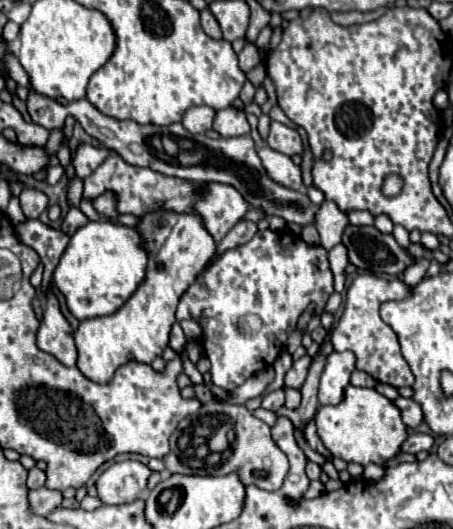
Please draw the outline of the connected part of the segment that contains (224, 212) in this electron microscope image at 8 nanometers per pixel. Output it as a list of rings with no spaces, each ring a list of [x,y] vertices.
[[[111,154],[91,176],[83,180],[83,184],[85,184],[83,198],[91,202],[99,198],[101,194],[105,194],[105,190],[113,190],[113,194],[117,196],[119,214],[133,214],[137,218],[143,218],[145,214],[161,212],[161,210],[175,212],[175,214],[197,214],[201,216],[205,230],[215,238],[215,242],[221,242],[223,236],[245,216],[249,208],[243,196],[233,186],[217,184],[217,182],[197,184],[197,182],[189,182],[181,178],[163,176],[155,170],[131,166],[119,154]]]

